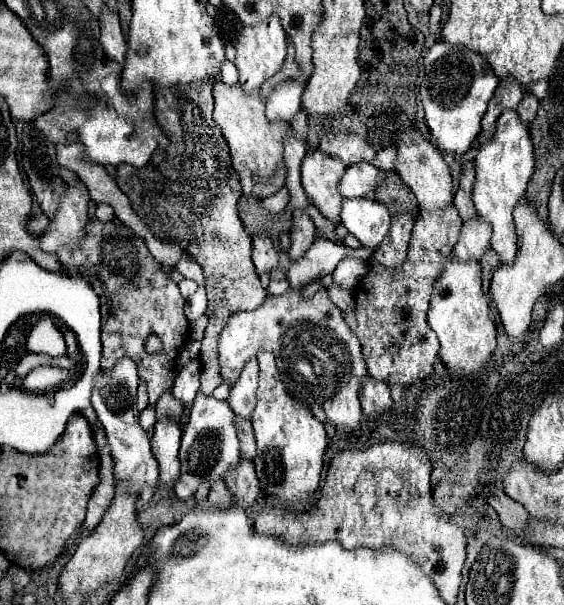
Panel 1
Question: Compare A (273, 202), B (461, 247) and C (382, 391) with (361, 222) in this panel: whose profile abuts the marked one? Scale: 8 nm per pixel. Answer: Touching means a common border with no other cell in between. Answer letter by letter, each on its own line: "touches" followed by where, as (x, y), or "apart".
A: apart
B: apart
C: apart

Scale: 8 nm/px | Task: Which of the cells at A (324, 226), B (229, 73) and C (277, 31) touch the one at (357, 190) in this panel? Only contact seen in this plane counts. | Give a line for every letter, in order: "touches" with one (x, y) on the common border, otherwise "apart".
A: apart
B: apart
C: apart

